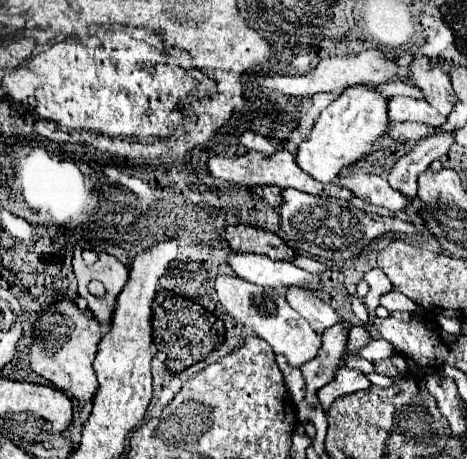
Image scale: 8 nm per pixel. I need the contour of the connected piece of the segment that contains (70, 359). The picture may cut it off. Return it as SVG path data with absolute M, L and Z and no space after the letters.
M60 297L50 307L46 307L46 311L42 311L40 319L32 327L34 341L28 351L28 367L40 377L52 381L70 399L76 399L80 407L90 403L96 395L96 377L92 363L96 357L96 345L102 337L102 329L94 313L90 313L90 309L80 309L74 301L66 297Z

